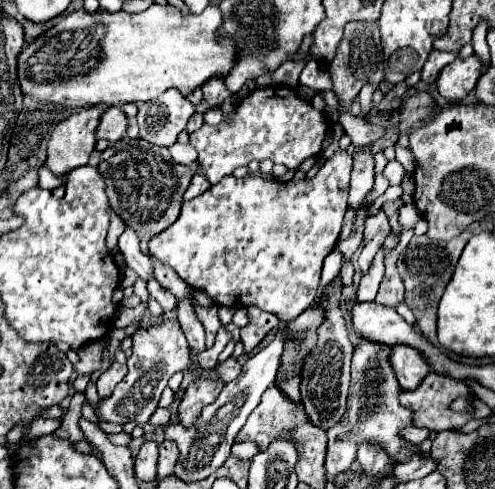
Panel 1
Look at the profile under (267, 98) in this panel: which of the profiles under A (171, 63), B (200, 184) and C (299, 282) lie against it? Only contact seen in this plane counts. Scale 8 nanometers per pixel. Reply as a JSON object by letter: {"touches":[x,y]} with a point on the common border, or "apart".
{"A":"apart","B":{"touches":[206,177]},"C":{"touches":[221,179]}}

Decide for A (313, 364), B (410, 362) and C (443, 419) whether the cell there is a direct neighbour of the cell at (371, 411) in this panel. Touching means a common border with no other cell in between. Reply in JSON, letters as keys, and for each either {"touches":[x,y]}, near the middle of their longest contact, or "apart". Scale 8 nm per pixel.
{"A":{"touches":[348,391]},"B":{"touches":[393,369]},"C":{"touches":[405,406]}}

